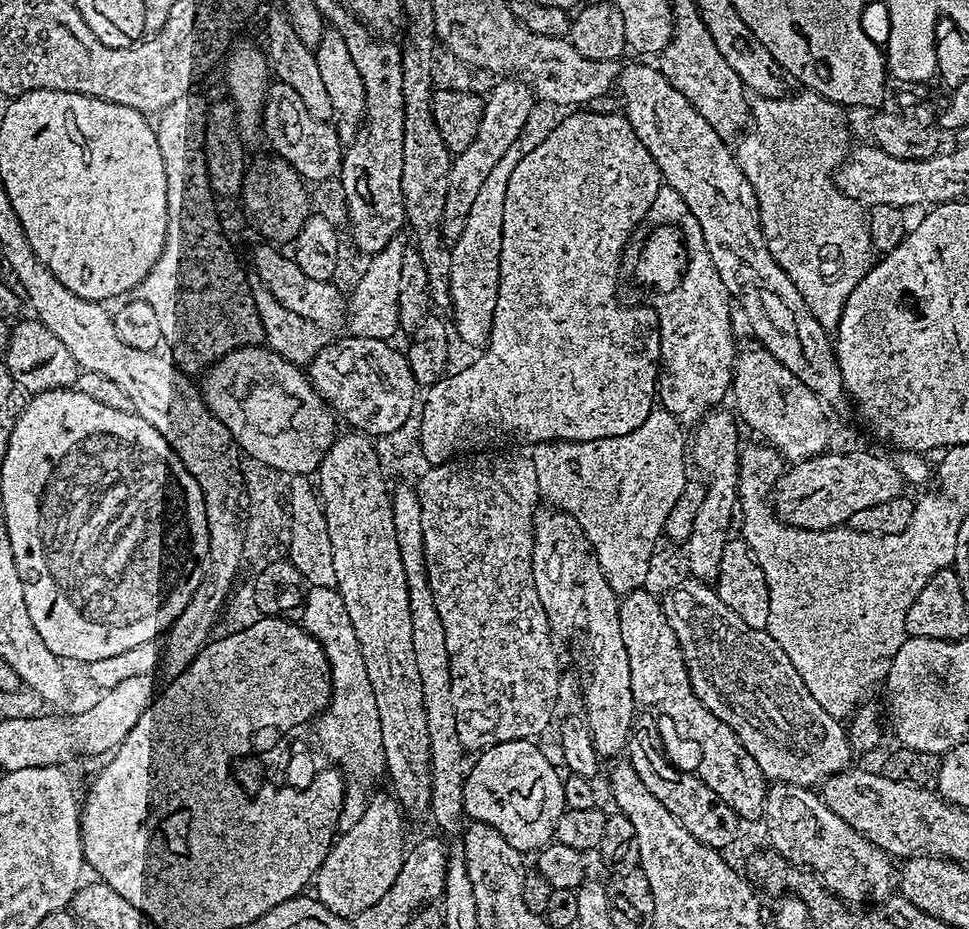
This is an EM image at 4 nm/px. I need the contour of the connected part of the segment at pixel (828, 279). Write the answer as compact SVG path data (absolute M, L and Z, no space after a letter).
M800 90L797 93L797 96L788 94L778 100L757 99L750 108L751 127L739 137L738 143L740 145L735 145L734 155L737 163L740 164L742 174L753 184L754 194L760 200L761 232L766 238L766 246L770 250L770 254L774 254L774 262L778 262L778 266L782 266L782 270L786 270L790 282L794 282L794 286L798 286L798 294L804 296L806 306L810 306L814 318L818 318L822 327L835 330L840 321L842 310L846 306L846 298L850 298L854 286L858 286L858 282L862 282L862 278L872 267L874 253L870 242L870 234L868 233L865 209L861 205L854 203L850 198L846 198L846 194L842 194L838 190L834 179L836 169L839 168L850 148L847 130L836 121L842 115L842 109L840 105L831 104L826 98L819 96L817 92Z

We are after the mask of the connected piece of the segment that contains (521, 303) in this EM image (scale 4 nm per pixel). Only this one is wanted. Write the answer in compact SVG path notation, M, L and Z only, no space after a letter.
M576 110L568 114L564 121L556 130L536 150L521 155L518 166L514 166L514 174L510 174L510 182L506 186L506 206L502 206L502 250L500 251L500 277L498 278L498 302L494 306L494 322L492 323L492 333L488 339L486 347L483 349L481 357L477 361L470 364L469 369L457 374L453 377L442 377L436 384L431 385L427 389L428 392L423 393L422 407L419 409L418 417L421 420L420 437L419 437L419 455L424 455L425 465L447 464L449 460L459 457L461 454L476 454L481 450L492 450L495 444L516 444L521 440L527 446L535 446L538 444L550 444L561 440L605 440L606 438L614 438L622 434L630 434L630 430L638 430L638 426L642 426L642 422L646 422L646 418L654 411L654 405L658 400L658 369L660 368L660 318L655 307L653 308L627 308L626 305L620 304L620 300L616 297L616 279L619 278L620 272L622 276L622 264L620 268L620 255L624 252L624 243L632 236L632 231L639 226L647 217L650 206L654 202L654 198L658 194L658 190L662 187L662 179L660 170L655 164L654 158L643 148L642 142L635 136L631 124L624 114L611 112L610 114L594 114L587 110Z

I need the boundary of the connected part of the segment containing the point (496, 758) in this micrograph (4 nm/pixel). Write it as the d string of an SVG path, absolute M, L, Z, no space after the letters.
M511 740L510 742L502 742L501 744L491 744L490 747L483 749L475 757L474 763L469 767L467 777L464 782L464 811L473 821L481 824L489 824L494 830L498 830L505 838L506 842L510 842L510 846L514 846L522 854L535 853L537 850L544 847L553 839L556 831L556 823L558 818L564 812L566 807L564 802L564 782L561 773L556 773L556 768L550 761L544 757L544 752L539 748L539 743L532 740Z

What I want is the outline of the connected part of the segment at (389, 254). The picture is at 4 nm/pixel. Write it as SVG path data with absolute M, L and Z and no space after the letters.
M403 235L395 236L393 240L385 246L382 251L370 256L368 265L364 268L364 273L360 276L360 281L356 284L356 289L352 292L352 297L346 300L346 327L347 331L354 336L365 336L366 338L378 338L379 340L391 341L392 335L400 332L398 322L398 281L402 275L402 254L406 250Z

